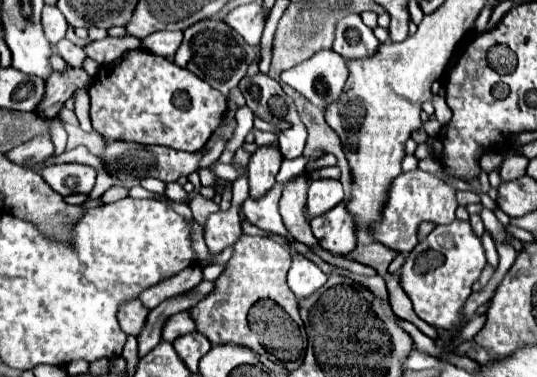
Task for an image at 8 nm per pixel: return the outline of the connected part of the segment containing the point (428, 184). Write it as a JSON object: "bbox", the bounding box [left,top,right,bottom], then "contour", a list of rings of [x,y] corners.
{"bbox":[372,171,458,251],"contour":[[[408,171],[394,179],[388,203],[382,213],[382,221],[372,227],[372,235],[376,241],[384,243],[394,251],[412,251],[418,245],[418,227],[422,221],[430,221],[434,225],[448,225],[454,221],[454,211],[458,207],[456,187],[440,179],[438,175],[424,171]]]}

